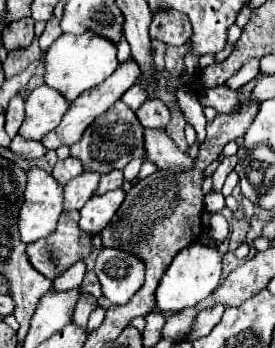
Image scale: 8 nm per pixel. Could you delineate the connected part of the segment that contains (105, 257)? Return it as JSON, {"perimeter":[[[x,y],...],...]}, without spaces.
{"perimeter":[[[102,248],[94,272],[102,284],[102,294],[112,304],[126,304],[144,284],[144,266],[134,254],[118,248]]]}

